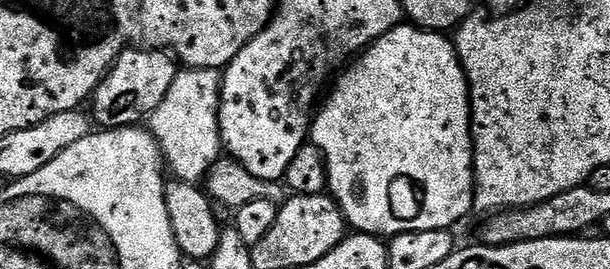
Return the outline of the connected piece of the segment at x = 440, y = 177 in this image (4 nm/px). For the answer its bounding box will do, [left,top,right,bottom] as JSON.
[311,22,475,238]

